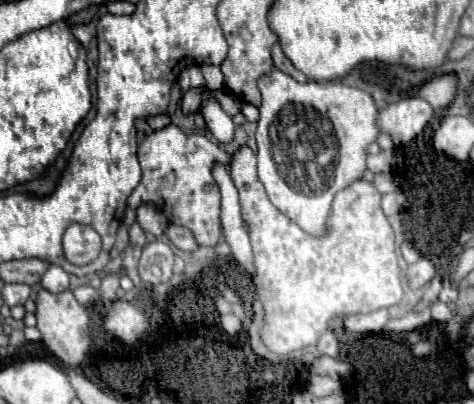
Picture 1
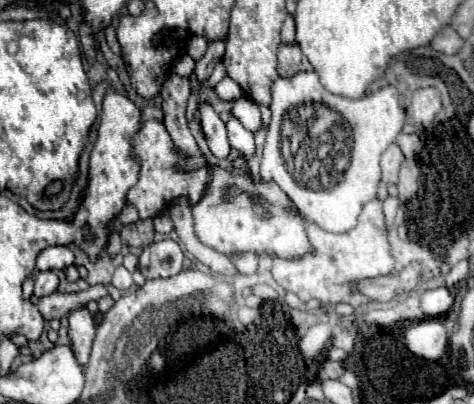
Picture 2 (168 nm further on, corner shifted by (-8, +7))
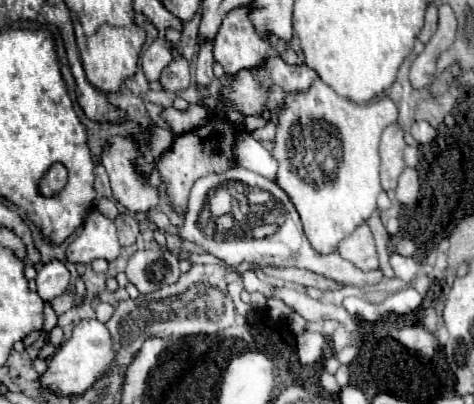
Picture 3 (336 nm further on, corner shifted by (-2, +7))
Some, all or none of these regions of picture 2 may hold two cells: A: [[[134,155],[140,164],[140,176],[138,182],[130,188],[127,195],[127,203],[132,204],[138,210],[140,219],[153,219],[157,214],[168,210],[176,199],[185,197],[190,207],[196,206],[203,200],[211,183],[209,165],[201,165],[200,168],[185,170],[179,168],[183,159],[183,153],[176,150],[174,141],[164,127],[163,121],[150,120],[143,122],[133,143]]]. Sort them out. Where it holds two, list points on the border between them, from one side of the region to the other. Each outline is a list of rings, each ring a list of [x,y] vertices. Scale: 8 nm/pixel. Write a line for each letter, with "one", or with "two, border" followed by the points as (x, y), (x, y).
A: one

